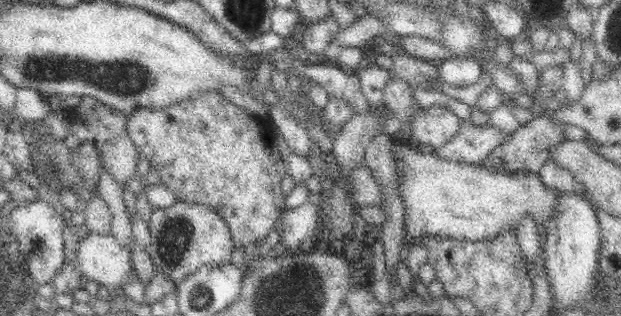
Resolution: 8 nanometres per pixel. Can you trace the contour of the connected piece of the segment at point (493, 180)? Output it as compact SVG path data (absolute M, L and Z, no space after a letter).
M401 137L393 138L390 141L390 154L392 154L392 160L396 164L396 187L398 190L398 195L402 200L402 205L404 206L404 233L412 235L419 240L424 237L437 237L437 238L448 238L457 240L482 240L482 239L494 239L504 227L514 227L518 225L520 219L529 213L535 220L537 225L542 225L542 223L547 227L550 215L554 213L554 203L556 203L556 190L546 188L542 183L539 174L534 172L528 172L525 176L518 173L504 174L502 172L493 171L493 169L484 167L480 164L468 164L455 162L450 159L444 159L438 154L434 153L433 150L422 149L418 146L412 144L410 147L406 147L406 142Z

